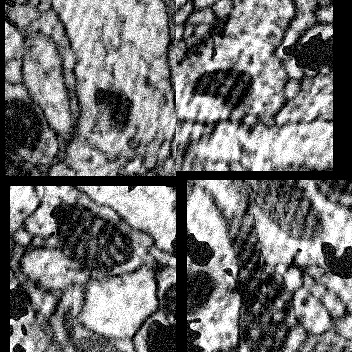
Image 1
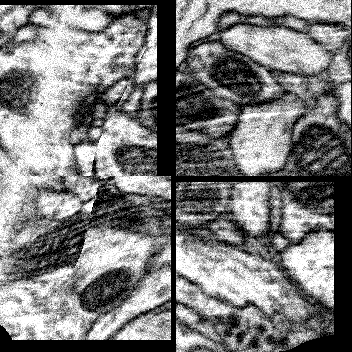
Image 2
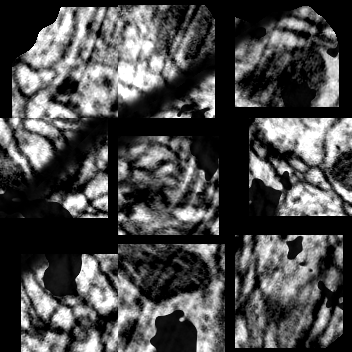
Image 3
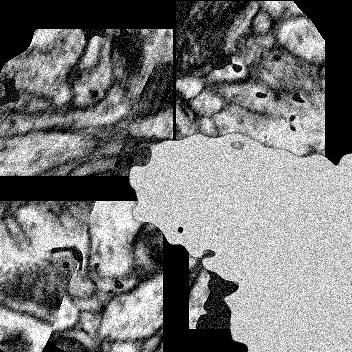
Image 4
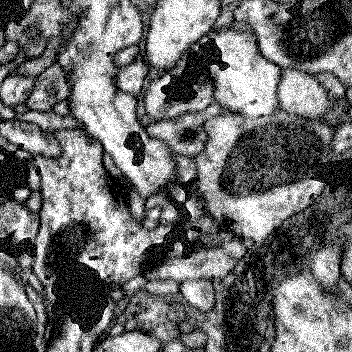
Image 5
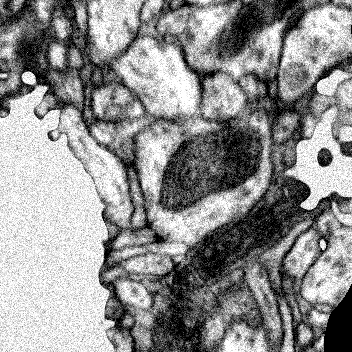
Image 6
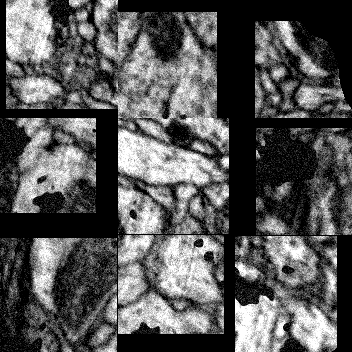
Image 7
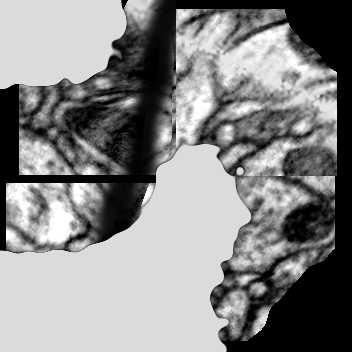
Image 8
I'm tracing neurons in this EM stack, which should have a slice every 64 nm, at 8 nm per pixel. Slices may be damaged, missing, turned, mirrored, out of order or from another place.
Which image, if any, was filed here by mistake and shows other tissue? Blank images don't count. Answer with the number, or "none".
3

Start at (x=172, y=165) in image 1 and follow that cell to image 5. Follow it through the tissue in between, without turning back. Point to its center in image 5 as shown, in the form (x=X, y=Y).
(x=51, y=87)

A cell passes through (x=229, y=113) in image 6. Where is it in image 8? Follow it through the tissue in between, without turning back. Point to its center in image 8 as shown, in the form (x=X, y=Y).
(x=92, y=201)

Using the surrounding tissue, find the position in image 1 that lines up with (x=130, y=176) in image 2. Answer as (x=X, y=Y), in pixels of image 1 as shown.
(x=275, y=248)

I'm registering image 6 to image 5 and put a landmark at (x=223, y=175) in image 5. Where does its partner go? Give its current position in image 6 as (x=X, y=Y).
(x=157, y=195)

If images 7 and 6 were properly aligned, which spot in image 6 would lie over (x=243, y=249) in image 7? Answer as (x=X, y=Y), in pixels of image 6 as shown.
(x=72, y=41)

